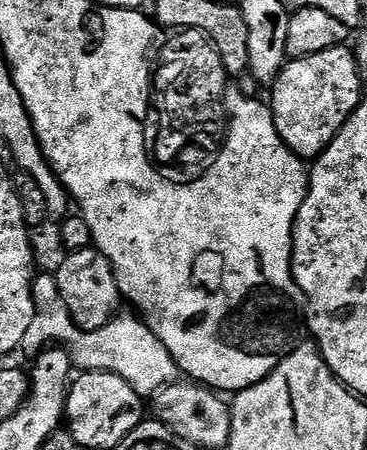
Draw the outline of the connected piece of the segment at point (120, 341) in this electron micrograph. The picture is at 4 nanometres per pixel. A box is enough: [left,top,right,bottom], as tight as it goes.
[22,274,180,397]

